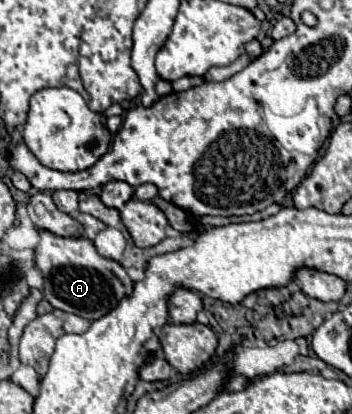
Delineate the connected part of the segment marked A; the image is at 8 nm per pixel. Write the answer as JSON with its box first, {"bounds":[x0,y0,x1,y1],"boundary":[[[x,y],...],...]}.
{"bounds":[36,232,134,320],"boundary":[[[40,232],[40,244],[36,246],[36,266],[44,272],[44,298],[58,310],[96,320],[114,310],[120,298],[132,294],[134,282],[126,270],[116,262],[100,256],[96,246],[88,238],[60,238],[50,232]]]}

